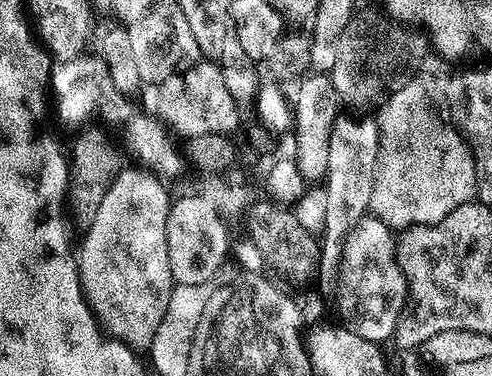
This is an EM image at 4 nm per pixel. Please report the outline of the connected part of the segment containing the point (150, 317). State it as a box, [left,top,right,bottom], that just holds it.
[78,168,174,350]

